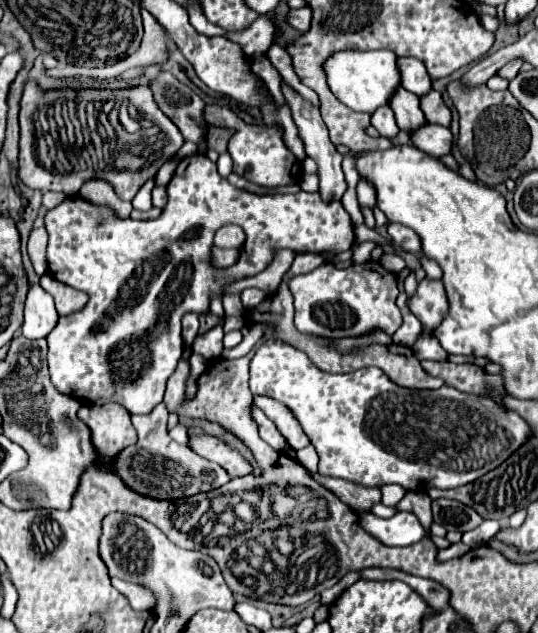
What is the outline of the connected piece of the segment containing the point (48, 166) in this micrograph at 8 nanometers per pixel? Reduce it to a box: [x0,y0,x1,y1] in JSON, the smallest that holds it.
[19,82,183,202]

